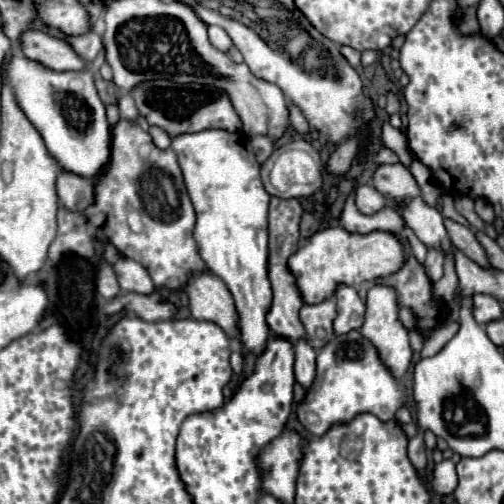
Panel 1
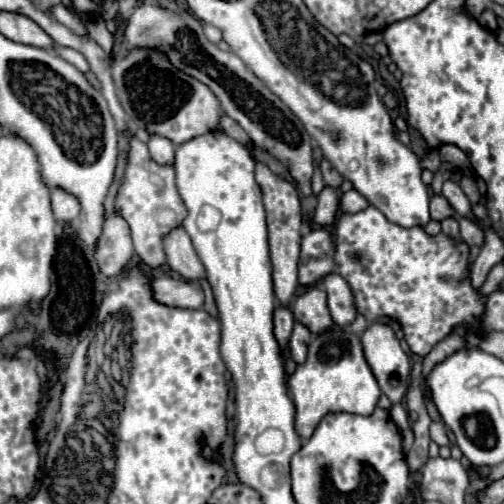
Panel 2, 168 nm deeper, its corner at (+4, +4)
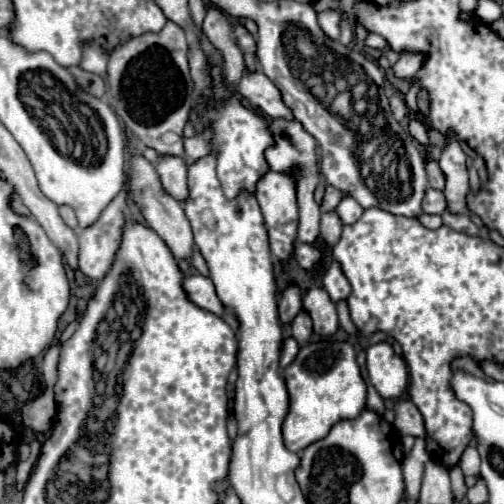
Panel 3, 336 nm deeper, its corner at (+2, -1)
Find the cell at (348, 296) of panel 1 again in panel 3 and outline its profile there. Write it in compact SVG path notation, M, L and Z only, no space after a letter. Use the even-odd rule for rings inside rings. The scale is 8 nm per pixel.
M331 262L323 274L323 286L325 290L329 292L331 300L333 302L339 302L339 300L345 300L349 294L351 294L351 284L347 282L339 262Z

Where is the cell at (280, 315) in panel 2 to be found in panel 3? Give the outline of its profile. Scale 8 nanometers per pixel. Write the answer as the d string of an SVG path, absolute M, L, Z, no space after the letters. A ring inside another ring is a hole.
M289 284L279 300L279 318L281 322L291 322L295 314L303 308L303 292L299 290L297 284Z

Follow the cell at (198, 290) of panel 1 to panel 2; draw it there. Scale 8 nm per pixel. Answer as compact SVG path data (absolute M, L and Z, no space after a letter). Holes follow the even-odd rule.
M183 227L173 229L169 237L165 237L165 253L167 253L167 265L173 271L177 271L185 281L205 279L205 269Z

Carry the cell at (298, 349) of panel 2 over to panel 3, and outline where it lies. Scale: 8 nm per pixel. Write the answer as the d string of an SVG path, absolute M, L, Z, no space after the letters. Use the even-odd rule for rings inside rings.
M301 310L301 312L293 318L291 328L293 328L293 338L295 338L299 344L307 342L307 340L309 340L309 336L313 334L313 328L311 328L311 318L309 318L309 314L307 314L305 310Z

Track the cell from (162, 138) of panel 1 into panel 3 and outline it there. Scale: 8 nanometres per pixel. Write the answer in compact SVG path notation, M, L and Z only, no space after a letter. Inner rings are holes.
M163 156L163 158L159 158L157 174L161 176L163 188L177 202L185 202L187 200L187 196L189 196L189 188L187 188L187 166L185 166L183 158L175 158L175 156Z

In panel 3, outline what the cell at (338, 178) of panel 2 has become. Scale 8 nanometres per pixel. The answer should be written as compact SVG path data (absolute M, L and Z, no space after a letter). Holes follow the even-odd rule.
M327 186L323 202L321 202L321 212L333 212L337 208L337 204L341 202L341 198L343 198L343 194L339 190L335 190L333 186Z

